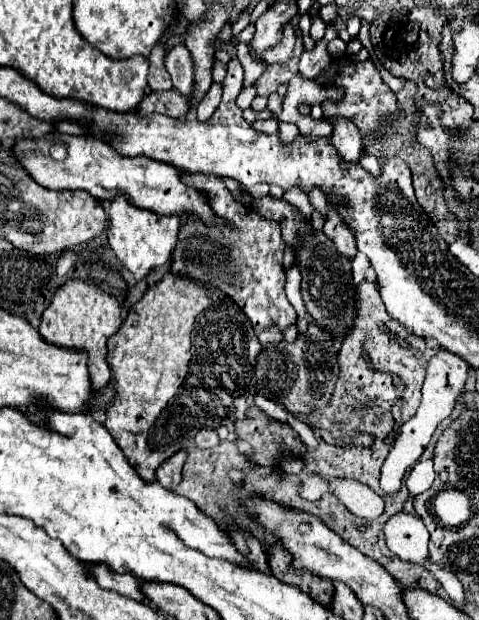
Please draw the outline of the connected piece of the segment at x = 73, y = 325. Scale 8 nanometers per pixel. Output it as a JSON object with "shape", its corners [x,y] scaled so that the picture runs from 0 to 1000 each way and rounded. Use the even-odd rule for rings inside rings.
{"shape":[[[142,452],[113,474],[109,490],[92,500],[79,535],[92,545],[92,552],[104,552],[113,558],[175,565],[184,571],[184,600],[192,613],[192,629],[217,629],[217,623],[230,613],[230,597],[221,587],[221,548],[246,535],[251,523],[255,523],[251,490],[242,487],[238,477],[171,452]]]}

